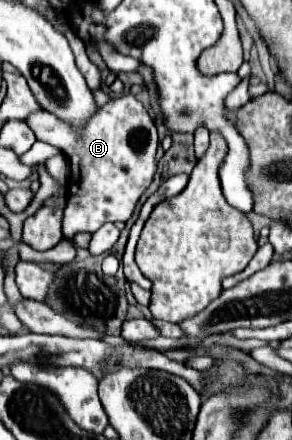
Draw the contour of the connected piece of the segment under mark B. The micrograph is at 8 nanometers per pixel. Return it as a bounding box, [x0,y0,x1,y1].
[28,94,158,238]

